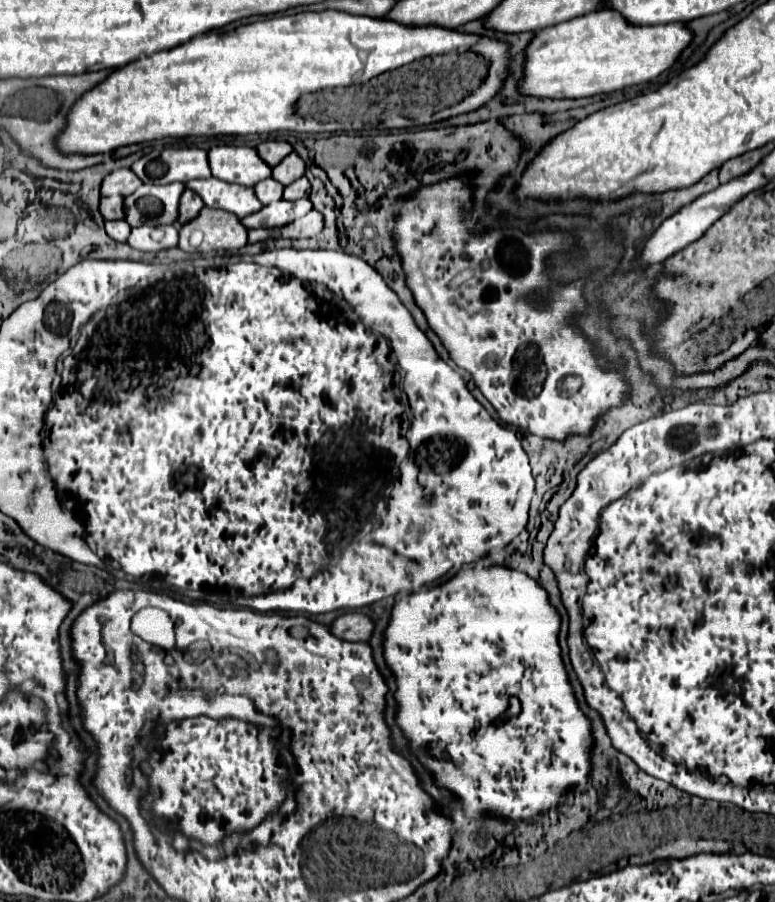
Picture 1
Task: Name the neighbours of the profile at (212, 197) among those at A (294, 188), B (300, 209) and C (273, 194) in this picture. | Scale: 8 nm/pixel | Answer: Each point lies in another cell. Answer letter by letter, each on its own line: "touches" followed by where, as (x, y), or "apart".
A: apart
B: touches (253, 212)
C: touches (257, 196)

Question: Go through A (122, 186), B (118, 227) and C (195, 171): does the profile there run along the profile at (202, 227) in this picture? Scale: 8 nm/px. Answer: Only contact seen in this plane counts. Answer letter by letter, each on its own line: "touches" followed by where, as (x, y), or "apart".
A: apart
B: apart
C: apart

